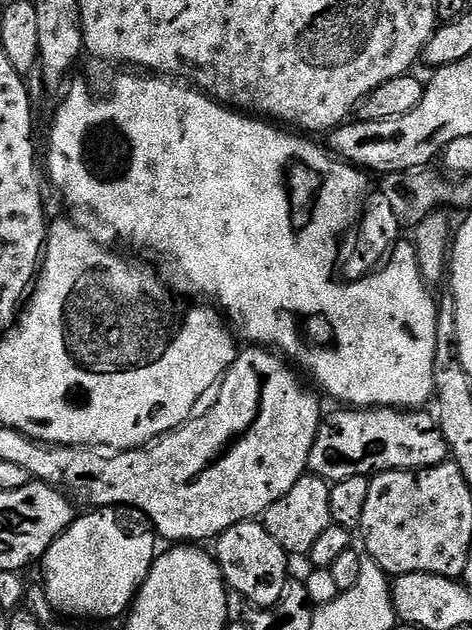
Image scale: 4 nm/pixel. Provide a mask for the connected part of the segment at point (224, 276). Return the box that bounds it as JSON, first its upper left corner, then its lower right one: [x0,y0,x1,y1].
[45,72,439,410]

